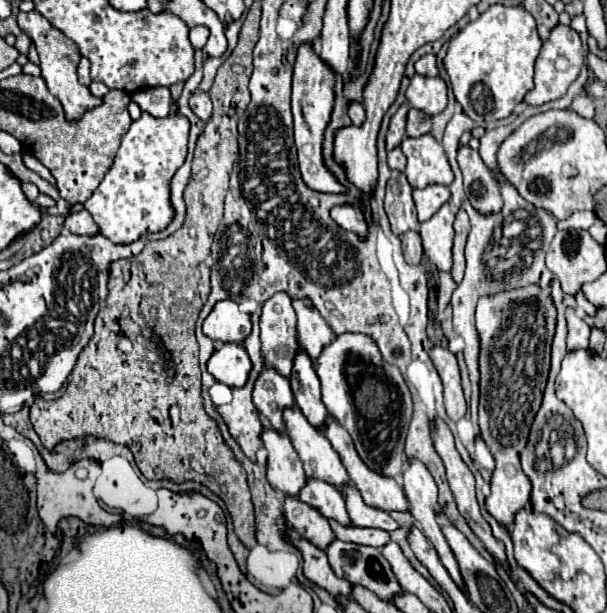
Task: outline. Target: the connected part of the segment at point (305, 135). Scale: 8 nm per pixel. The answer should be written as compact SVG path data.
M301 43L297 51L295 71L293 71L293 97L291 97L293 119L295 119L295 145L299 153L299 169L301 169L303 181L309 185L309 189L323 191L323 193L341 193L345 189L325 169L323 159L321 159L321 141L323 141L323 131L329 123L331 109L333 109L335 83L337 83L335 71L313 51L313 45Z

